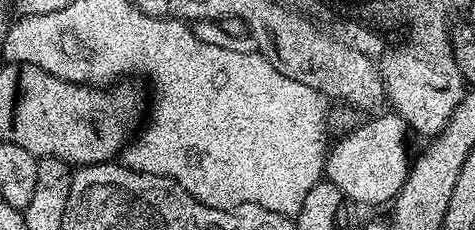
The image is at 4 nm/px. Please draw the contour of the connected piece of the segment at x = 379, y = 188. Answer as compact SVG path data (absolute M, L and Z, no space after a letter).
M395 112L381 113L372 121L346 135L329 149L325 157L325 177L352 202L363 206L391 203L405 184L410 167L410 155L406 148L406 134L410 129L403 117Z

